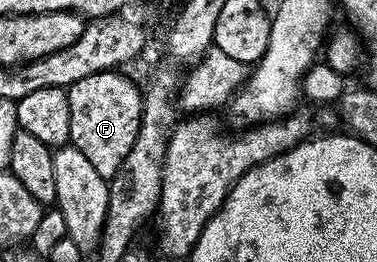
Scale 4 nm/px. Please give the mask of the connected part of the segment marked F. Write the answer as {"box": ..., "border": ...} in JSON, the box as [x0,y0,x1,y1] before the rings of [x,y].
{"box":[67,70,142,180],"border":[[[103,70],[86,80],[78,80],[67,87],[70,100],[70,142],[75,146],[100,176],[111,180],[122,168],[122,160],[138,140],[140,113],[142,112],[141,87],[135,86],[124,72]]]}

